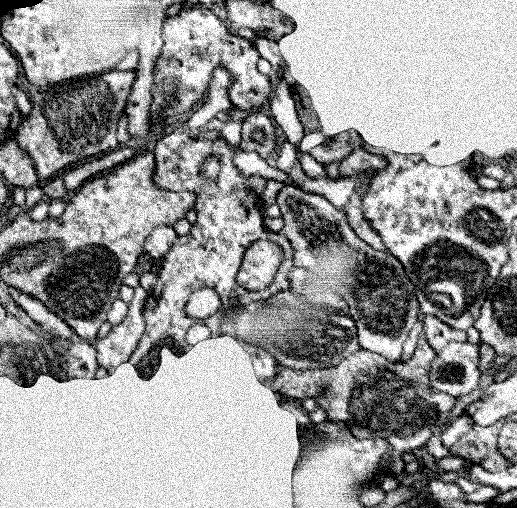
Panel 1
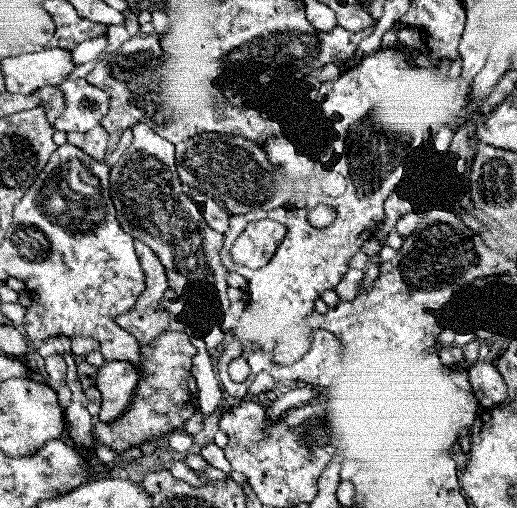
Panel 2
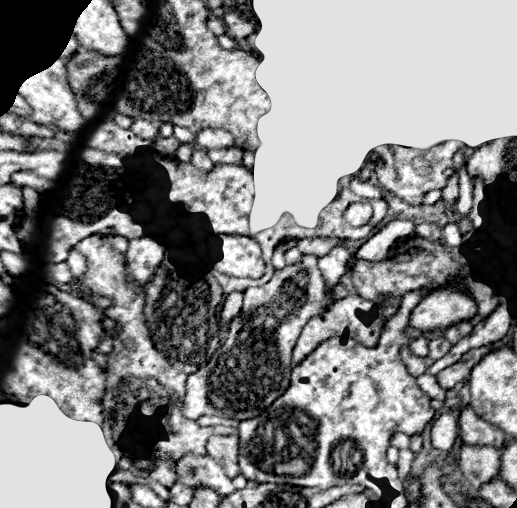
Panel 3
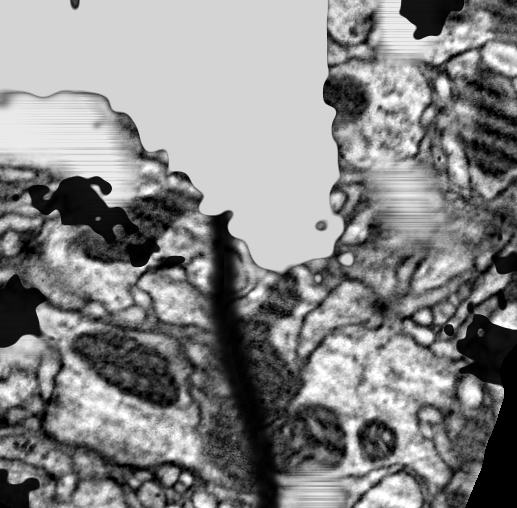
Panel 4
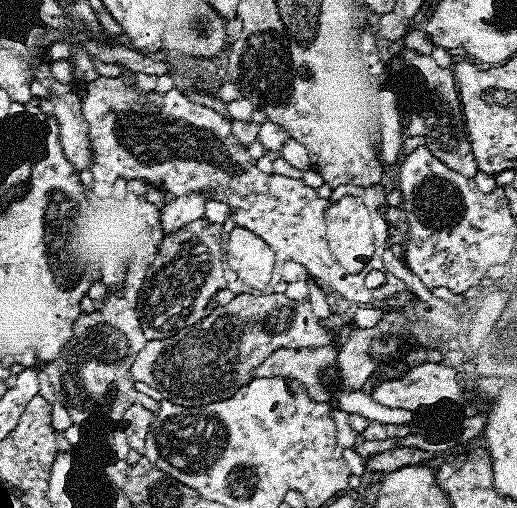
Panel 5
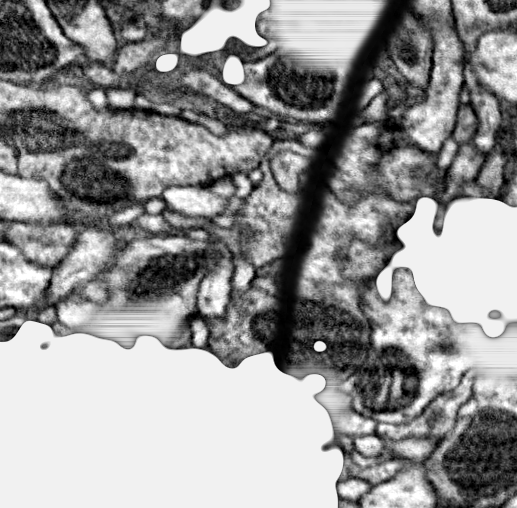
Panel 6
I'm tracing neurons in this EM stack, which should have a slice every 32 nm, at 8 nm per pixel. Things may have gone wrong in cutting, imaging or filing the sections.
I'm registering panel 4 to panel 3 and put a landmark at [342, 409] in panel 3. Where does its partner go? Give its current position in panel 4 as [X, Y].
[361, 394]

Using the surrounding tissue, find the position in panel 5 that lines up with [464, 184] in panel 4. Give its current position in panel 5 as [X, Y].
[471, 347]

